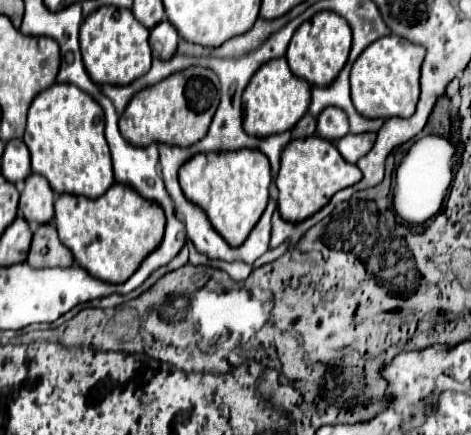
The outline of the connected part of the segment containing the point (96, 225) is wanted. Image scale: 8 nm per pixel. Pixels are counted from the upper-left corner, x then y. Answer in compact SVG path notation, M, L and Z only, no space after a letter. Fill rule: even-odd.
M115 182L99 198L59 194L55 200L55 228L79 266L99 280L119 284L159 246L165 228L165 212L157 202L143 198L131 186Z

